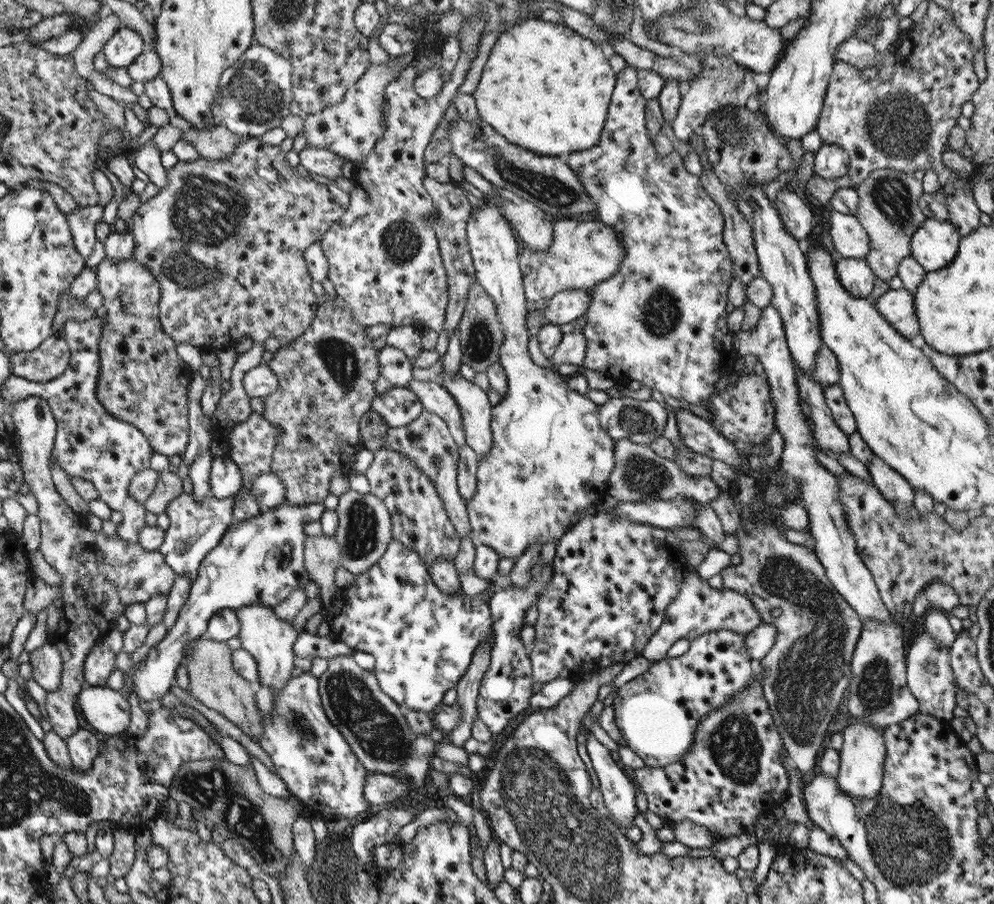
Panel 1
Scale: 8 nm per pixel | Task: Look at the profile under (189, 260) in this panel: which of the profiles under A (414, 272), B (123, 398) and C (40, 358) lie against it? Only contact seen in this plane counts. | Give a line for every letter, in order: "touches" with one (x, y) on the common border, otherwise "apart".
A: touches (338, 218)
B: touches (161, 297)
C: apart

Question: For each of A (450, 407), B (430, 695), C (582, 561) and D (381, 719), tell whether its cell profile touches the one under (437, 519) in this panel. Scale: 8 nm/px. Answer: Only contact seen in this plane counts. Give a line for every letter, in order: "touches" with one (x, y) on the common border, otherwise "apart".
A: apart
B: touches (413, 549)
C: apart
D: apart

